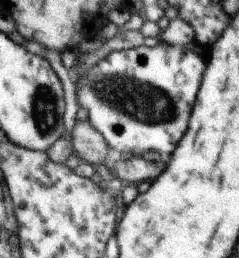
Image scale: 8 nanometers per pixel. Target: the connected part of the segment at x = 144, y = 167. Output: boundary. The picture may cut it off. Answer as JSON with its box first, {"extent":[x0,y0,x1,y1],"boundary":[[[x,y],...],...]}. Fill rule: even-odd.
{"extent":[113,156,166,186],"boundary":[[[142,156],[133,157],[128,160],[117,160],[113,164],[113,176],[117,176],[124,184],[138,186],[145,181],[152,181],[163,172],[166,161],[149,162]]]}

